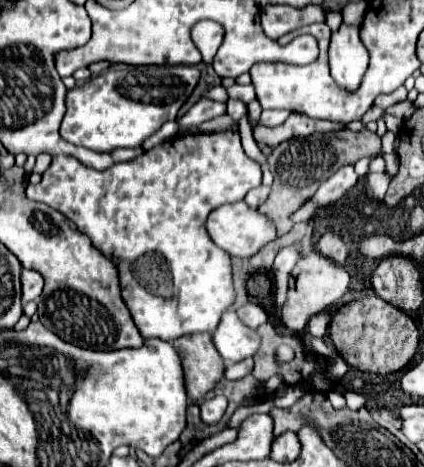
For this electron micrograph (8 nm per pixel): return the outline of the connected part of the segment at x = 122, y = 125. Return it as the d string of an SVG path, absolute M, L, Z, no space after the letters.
M128 67L108 69L98 77L82 81L66 95L66 115L60 125L64 141L92 151L112 151L116 147L140 147L166 121L174 121L200 81L198 67Z

